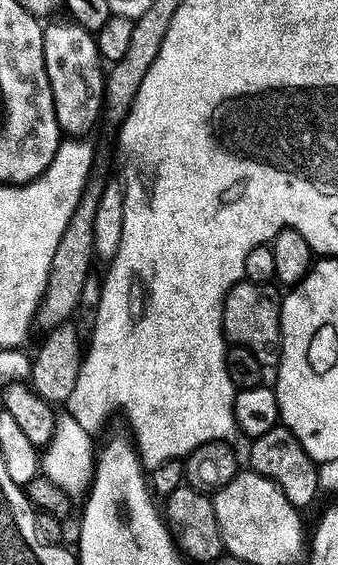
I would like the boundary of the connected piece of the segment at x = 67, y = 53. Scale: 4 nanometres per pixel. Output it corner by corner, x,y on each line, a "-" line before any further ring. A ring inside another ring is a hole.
52,21
44,30
46,69
54,89
55,112
65,136
85,138
92,126
101,122
105,109
106,71
96,38
73,21

